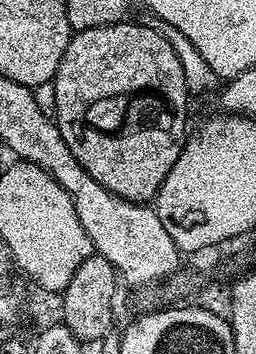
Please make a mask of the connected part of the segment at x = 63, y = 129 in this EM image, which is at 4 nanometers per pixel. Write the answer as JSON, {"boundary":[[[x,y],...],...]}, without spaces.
{"boundary":[[[129,21],[112,22],[110,26],[103,28],[78,30],[70,37],[67,48],[63,52],[63,60],[52,80],[55,88],[55,121],[63,140],[67,140],[67,148],[71,148],[71,156],[75,156],[75,160],[79,160],[79,164],[83,164],[83,168],[87,168],[87,172],[91,172],[91,176],[95,176],[95,180],[99,180],[99,184],[103,184],[103,188],[107,188],[112,194],[128,202],[149,204],[156,199],[163,180],[167,180],[167,172],[171,172],[171,168],[175,168],[175,160],[179,160],[179,152],[185,146],[187,137],[185,121],[189,118],[191,95],[183,80],[183,64],[179,64],[179,56],[175,56],[171,44],[167,44],[167,40],[163,40],[163,36],[159,36],[159,32],[153,30],[149,25],[141,23],[140,26],[137,22]]]}

